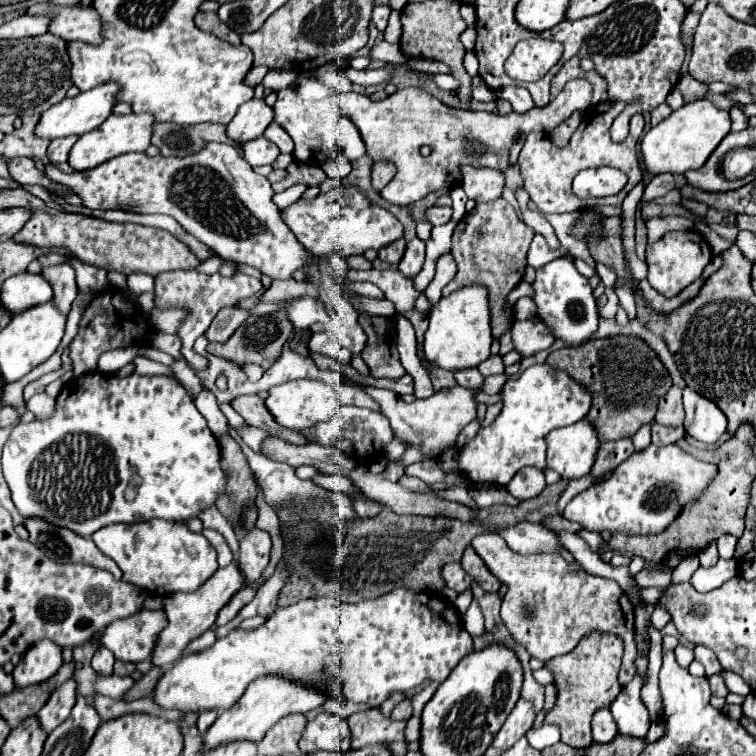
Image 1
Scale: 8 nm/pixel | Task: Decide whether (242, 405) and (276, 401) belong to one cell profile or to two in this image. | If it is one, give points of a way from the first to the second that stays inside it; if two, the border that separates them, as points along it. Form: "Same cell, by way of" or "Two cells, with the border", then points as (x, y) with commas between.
Two cells, with the border (264, 400), (265, 407), (267, 407), (269, 413), (273, 415), (275, 421), (279, 425), (281, 425), (281, 427), (286, 427), (288, 430), (301, 432)

